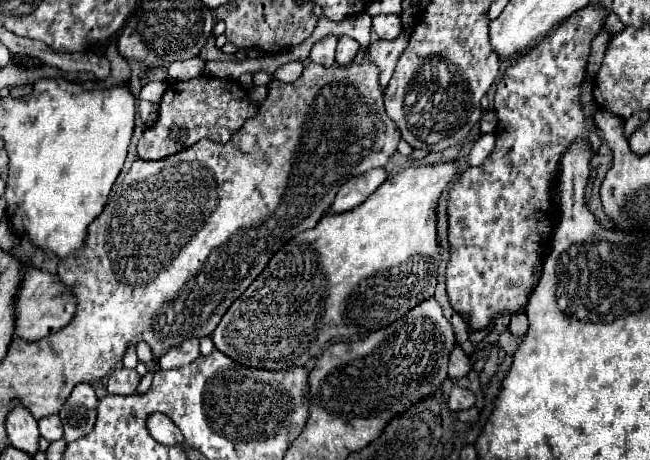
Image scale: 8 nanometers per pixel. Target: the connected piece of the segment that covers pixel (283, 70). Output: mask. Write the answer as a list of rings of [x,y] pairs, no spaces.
[[[289,62],[289,64],[281,66],[275,72],[275,78],[281,80],[281,82],[289,82],[289,80],[295,80],[297,76],[301,76],[301,72],[303,72],[303,64],[301,62]]]

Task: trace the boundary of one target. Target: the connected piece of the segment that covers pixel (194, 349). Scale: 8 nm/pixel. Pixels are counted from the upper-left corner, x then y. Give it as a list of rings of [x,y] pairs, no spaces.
[[[187,340],[181,346],[171,348],[165,356],[161,356],[161,368],[177,368],[179,364],[189,364],[199,356],[199,340]]]

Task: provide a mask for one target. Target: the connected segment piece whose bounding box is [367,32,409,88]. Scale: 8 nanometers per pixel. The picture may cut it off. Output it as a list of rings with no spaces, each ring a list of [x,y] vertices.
[[[408,34],[399,35],[399,38],[395,40],[375,40],[367,50],[367,58],[377,64],[381,68],[381,86],[387,88],[391,76],[393,76],[393,70],[395,70],[395,64],[399,60],[399,56],[403,54],[403,50],[407,48],[409,42]]]

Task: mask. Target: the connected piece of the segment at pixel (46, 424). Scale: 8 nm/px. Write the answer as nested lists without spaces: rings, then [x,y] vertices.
[[[45,416],[39,420],[39,430],[41,430],[41,436],[49,442],[55,442],[55,440],[61,440],[63,438],[63,426],[61,426],[61,420],[59,416]]]

